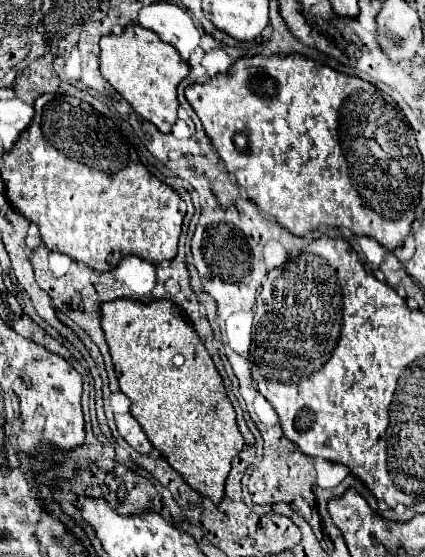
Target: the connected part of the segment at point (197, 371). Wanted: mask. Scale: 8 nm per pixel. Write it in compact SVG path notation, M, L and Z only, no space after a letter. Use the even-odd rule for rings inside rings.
M119 298L113 302L105 302L101 304L101 326L111 350L119 388L131 400L131 416L135 416L149 442L181 474L181 478L195 492L209 498L213 504L219 504L223 500L223 486L231 470L231 460L243 448L243 436L237 428L235 410L225 394L223 380L201 338L183 318L181 308L169 300L143 304L131 298Z

